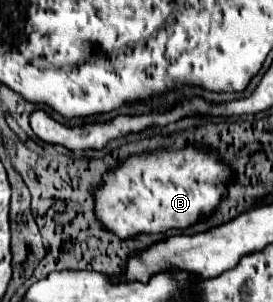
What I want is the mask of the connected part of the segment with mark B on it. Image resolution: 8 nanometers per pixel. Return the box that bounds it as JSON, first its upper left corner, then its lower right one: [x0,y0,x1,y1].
[94,146,232,240]

